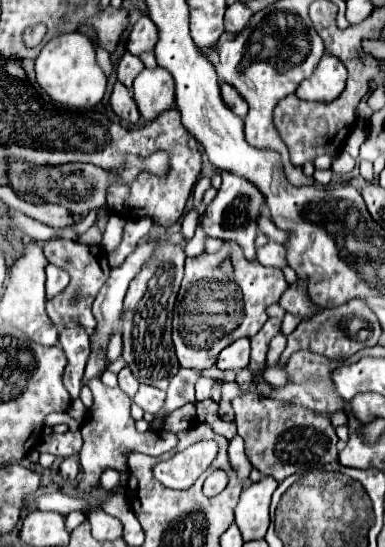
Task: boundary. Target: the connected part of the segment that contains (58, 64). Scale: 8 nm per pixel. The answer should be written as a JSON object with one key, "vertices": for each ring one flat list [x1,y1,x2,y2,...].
{"vertices":[[81,32,63,34,47,42,35,60,35,72,42,92,45,92,58,107,76,111,92,108,101,103,105,94,107,78,97,64,95,44]]}

